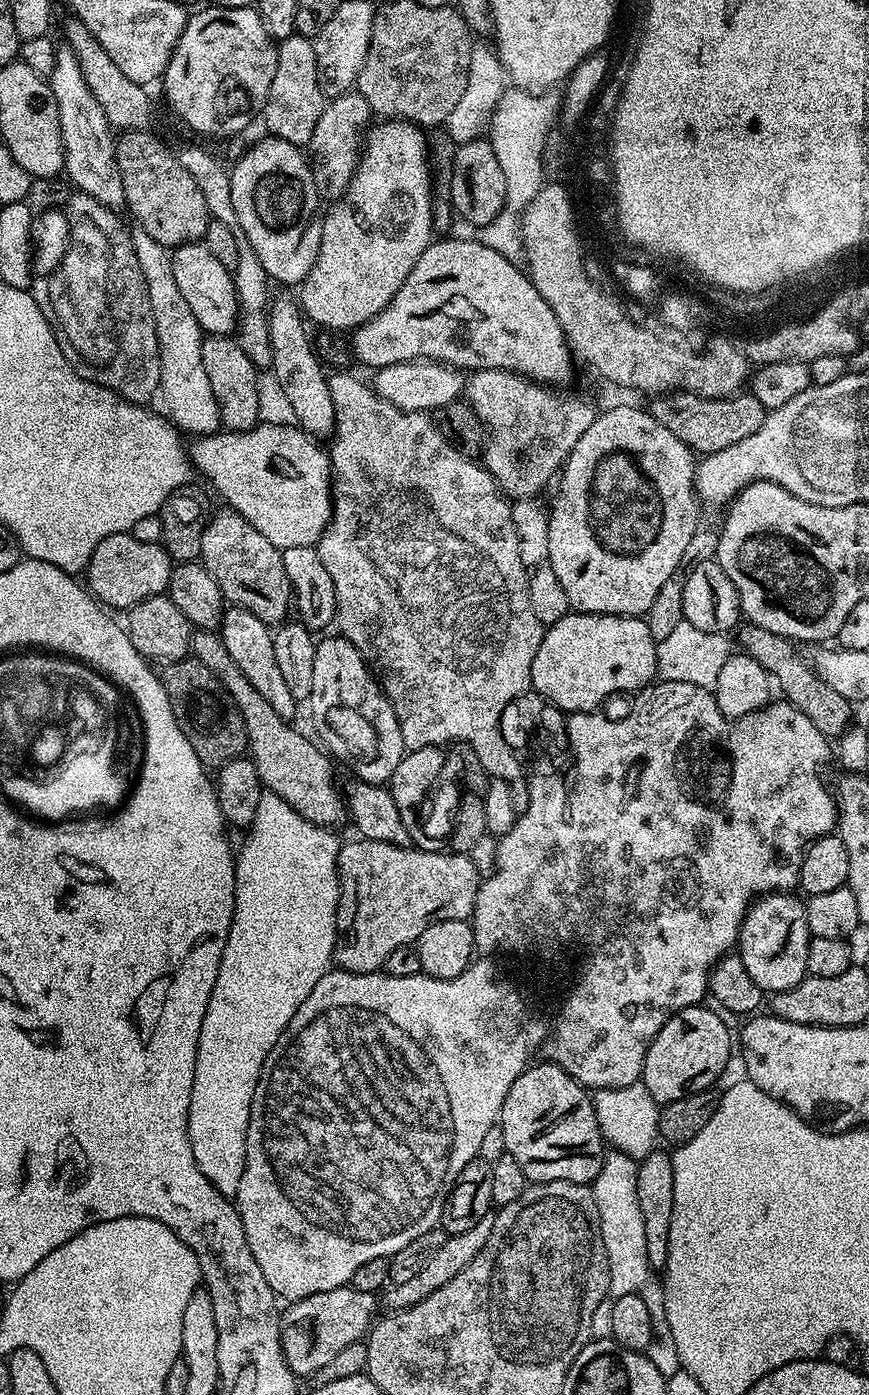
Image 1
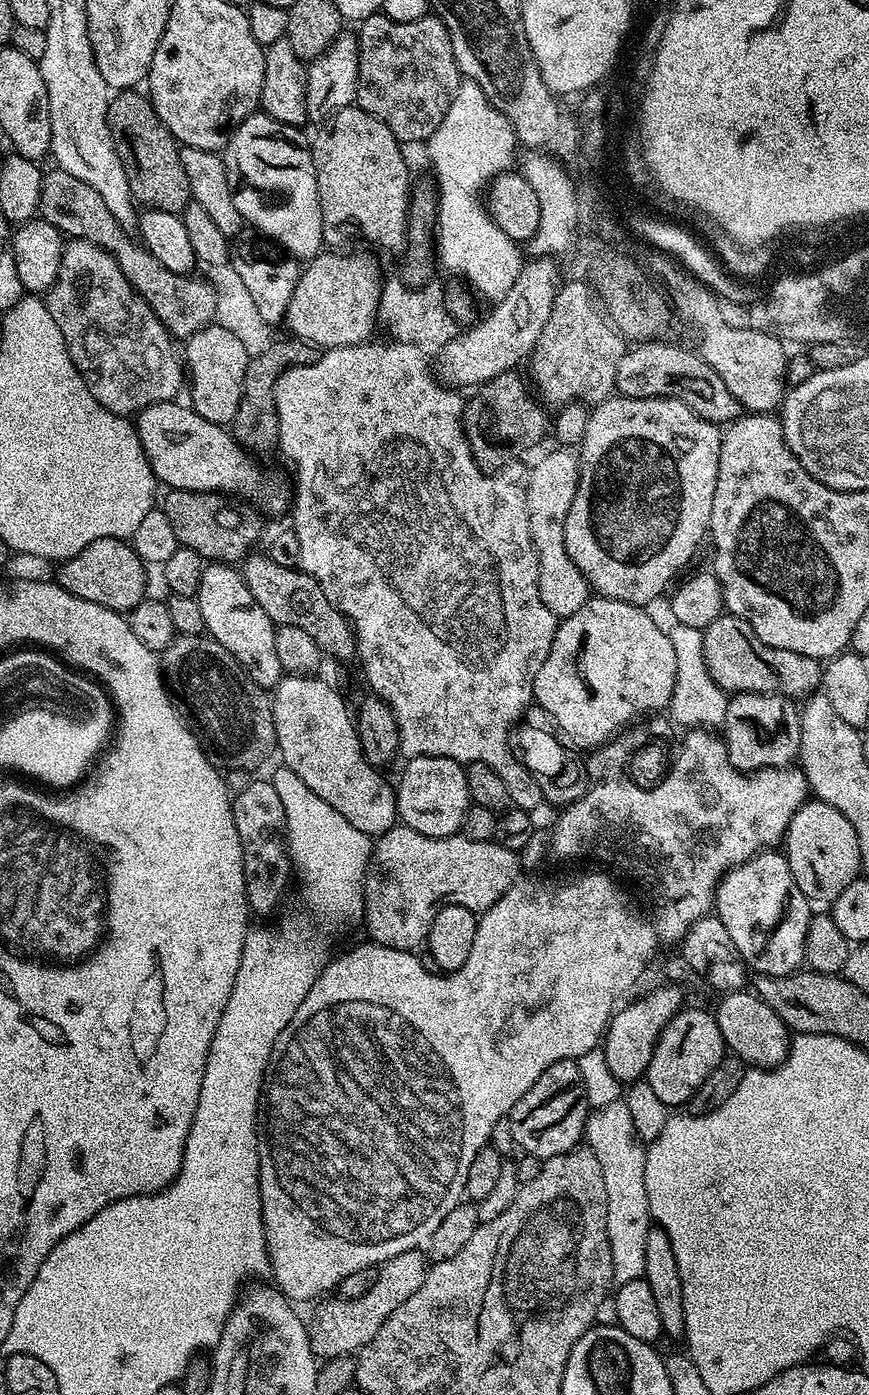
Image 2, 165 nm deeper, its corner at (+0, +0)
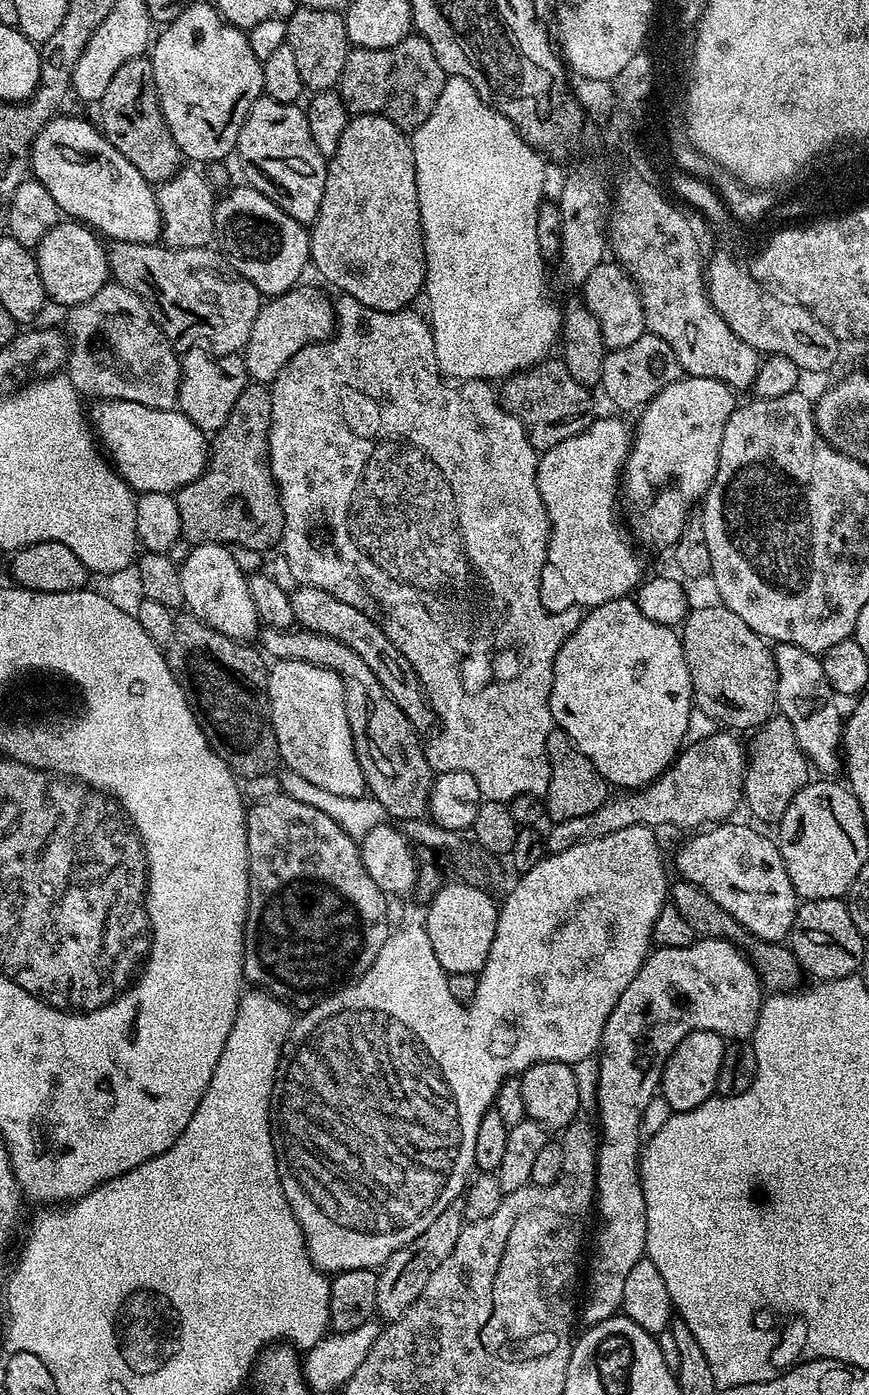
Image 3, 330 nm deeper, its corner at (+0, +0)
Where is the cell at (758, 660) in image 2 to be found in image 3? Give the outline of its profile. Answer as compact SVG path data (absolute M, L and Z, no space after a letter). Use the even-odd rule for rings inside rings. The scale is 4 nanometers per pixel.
M713 602L705 608L693 607L684 618L679 629L680 645L686 658L686 666L690 670L692 683L692 699L695 707L716 720L717 725L728 730L749 728L755 730L771 718L777 711L776 691L778 690L778 670L773 649L769 647L763 636L742 622L737 614L725 608L720 602Z

